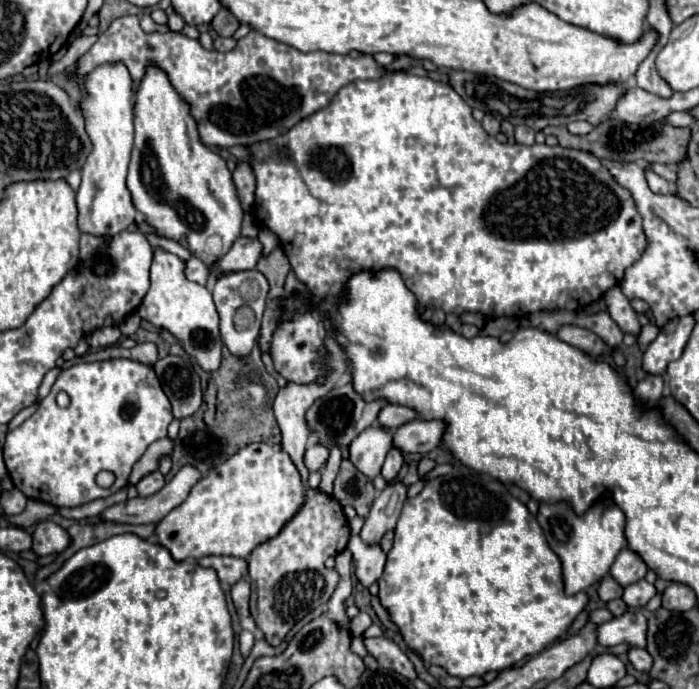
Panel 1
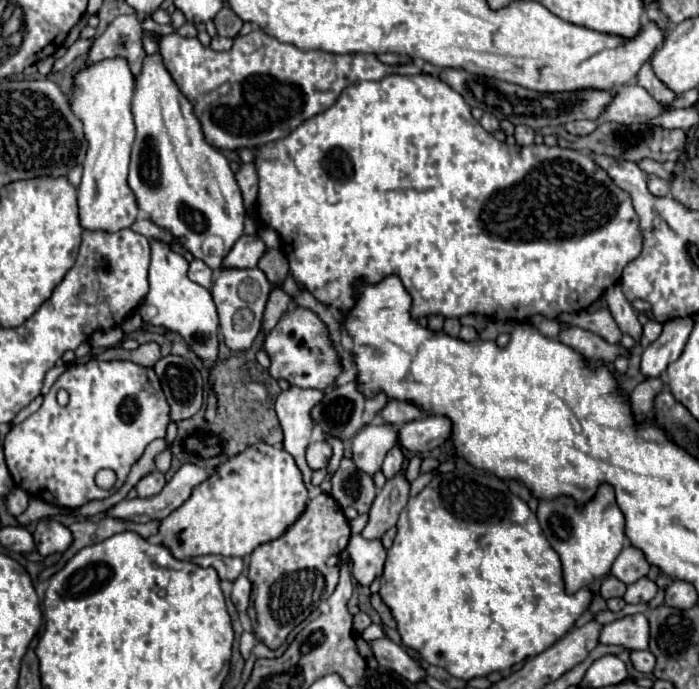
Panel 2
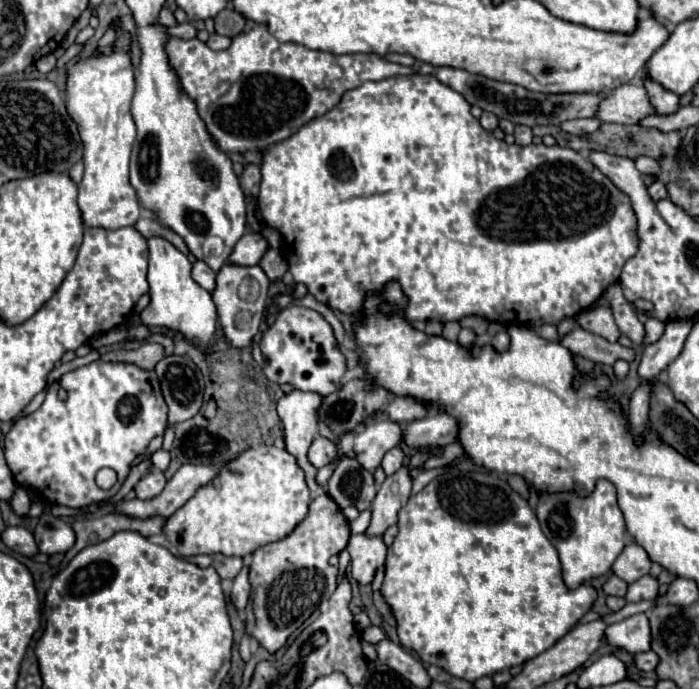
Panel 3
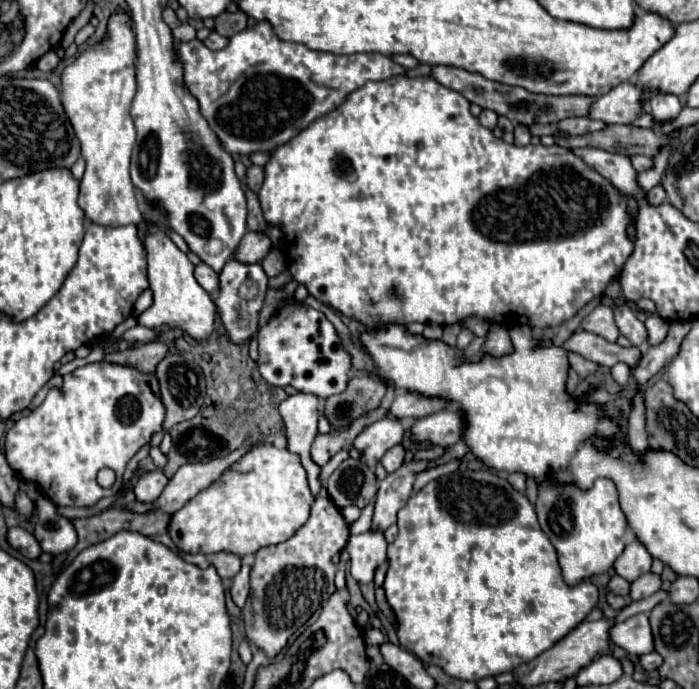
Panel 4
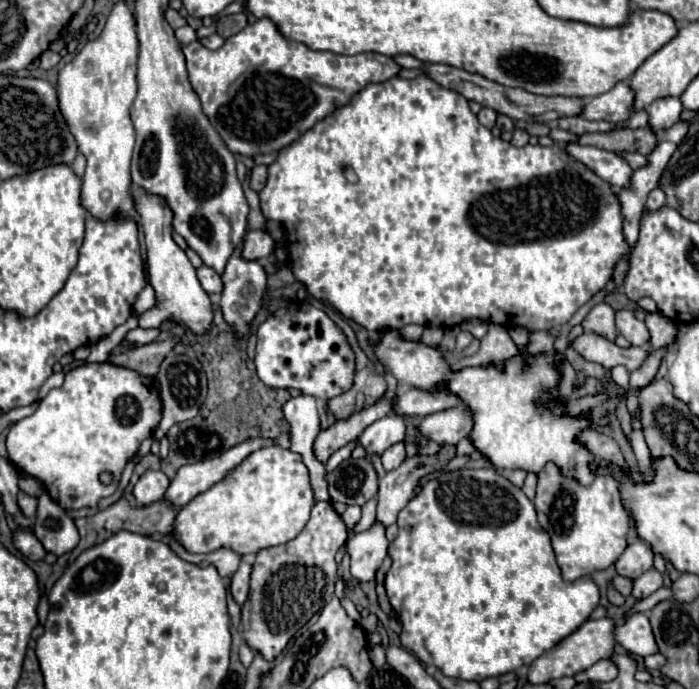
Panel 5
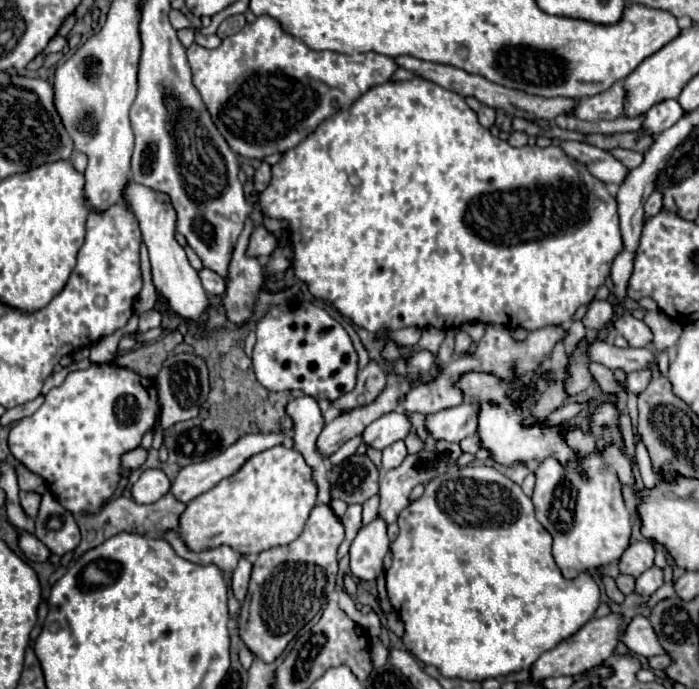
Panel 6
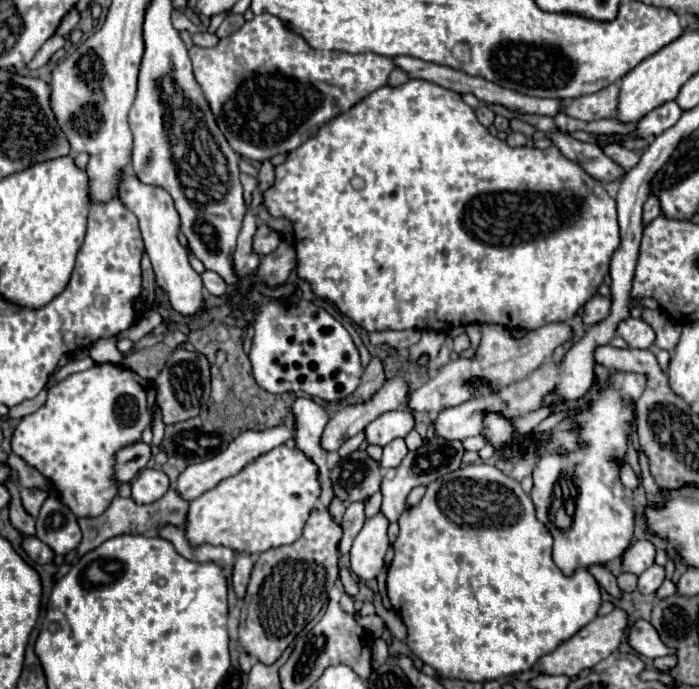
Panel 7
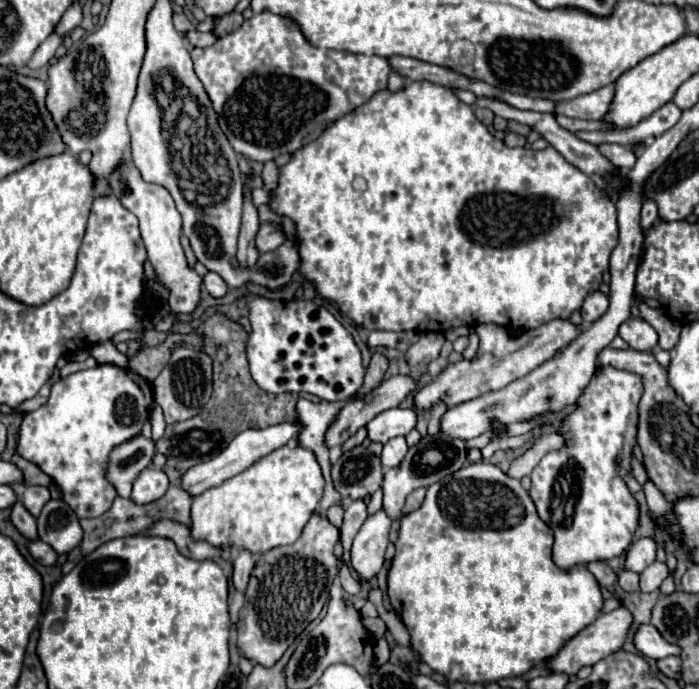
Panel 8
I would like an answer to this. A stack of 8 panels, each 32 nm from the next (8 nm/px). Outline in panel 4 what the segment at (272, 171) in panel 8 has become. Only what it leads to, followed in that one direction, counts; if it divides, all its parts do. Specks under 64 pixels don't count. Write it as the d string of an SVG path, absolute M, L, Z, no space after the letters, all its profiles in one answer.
M250 166L246 172L246 182L248 182L250 190L258 192L262 188L262 182L264 182L264 168L262 166Z

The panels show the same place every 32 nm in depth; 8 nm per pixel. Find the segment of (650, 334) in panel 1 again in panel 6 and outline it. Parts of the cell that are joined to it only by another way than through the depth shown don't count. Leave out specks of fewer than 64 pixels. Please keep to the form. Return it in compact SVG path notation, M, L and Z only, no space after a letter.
M662 310L644 312L644 322L650 326L650 330L654 332L654 346L658 350L668 350L672 346L676 346L680 334L682 334L682 326L672 320L670 316L666 316Z

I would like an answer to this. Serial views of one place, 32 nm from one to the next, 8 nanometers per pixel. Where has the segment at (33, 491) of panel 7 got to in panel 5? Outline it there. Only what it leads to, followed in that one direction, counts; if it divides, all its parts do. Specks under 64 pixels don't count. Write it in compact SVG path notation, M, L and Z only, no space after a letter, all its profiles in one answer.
M18 492L18 506L26 518L34 518L36 508L38 508L38 500L34 496L28 496L26 492Z

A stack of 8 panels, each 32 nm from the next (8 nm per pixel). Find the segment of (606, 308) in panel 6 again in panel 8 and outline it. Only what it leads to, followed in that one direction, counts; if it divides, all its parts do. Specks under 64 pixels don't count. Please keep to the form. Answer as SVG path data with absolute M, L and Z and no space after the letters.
M596 290L584 298L580 314L582 314L584 324L592 324L592 320L598 320L606 310L608 310L608 296Z

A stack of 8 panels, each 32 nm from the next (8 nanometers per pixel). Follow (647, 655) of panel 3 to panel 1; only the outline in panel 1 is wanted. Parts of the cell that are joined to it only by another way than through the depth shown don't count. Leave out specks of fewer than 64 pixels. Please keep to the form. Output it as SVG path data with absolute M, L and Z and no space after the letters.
M630 648L628 658L630 658L632 666L636 670L640 670L640 672L648 672L652 668L652 656L646 650L642 650L642 648Z

